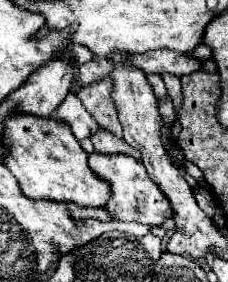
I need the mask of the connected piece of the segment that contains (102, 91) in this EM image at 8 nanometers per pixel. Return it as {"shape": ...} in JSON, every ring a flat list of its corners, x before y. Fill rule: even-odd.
{"shape":[[109,77,83,87,79,91,79,99,83,101,85,109,91,113,91,117,105,129,109,129,111,133,115,133,119,139,123,139,123,129,121,123,117,119,117,109,113,105,113,81]]}

